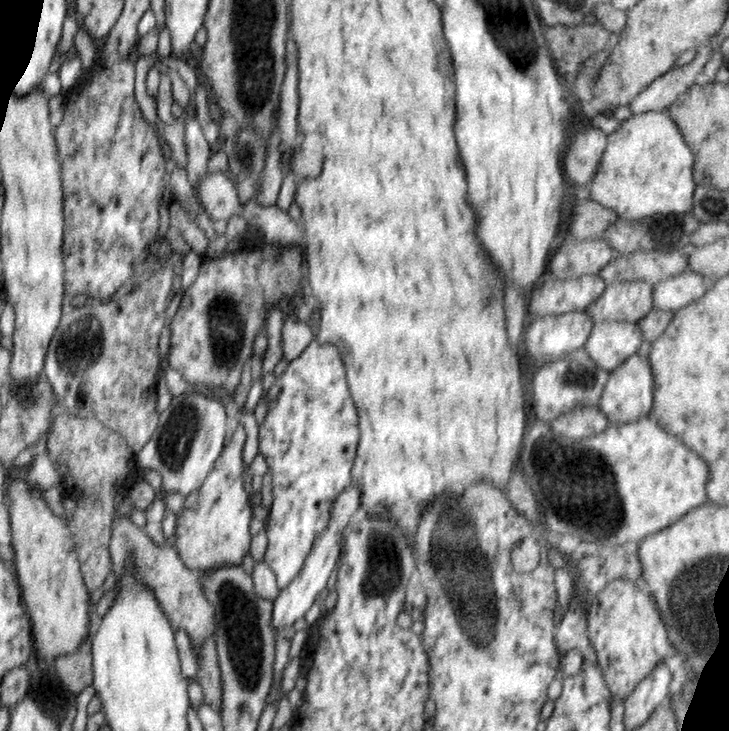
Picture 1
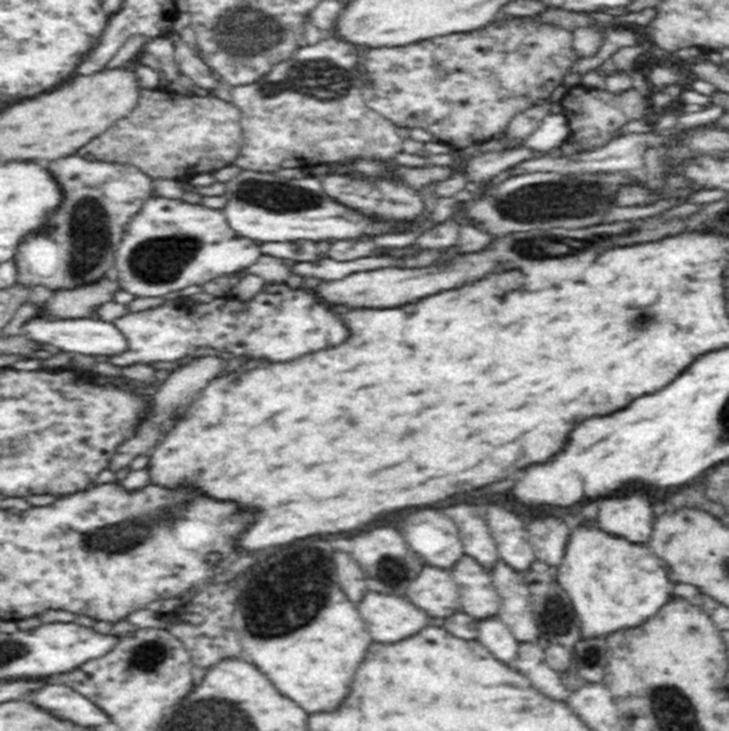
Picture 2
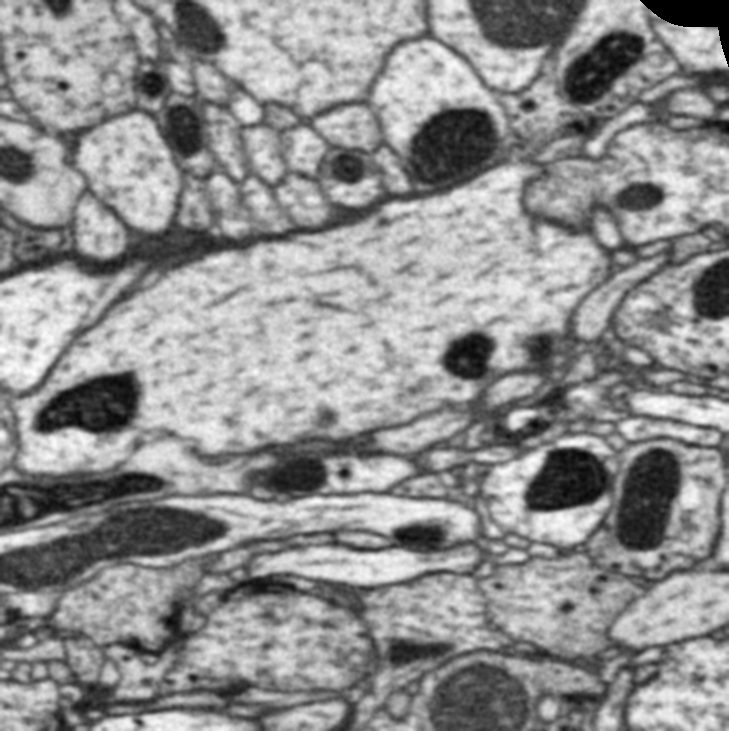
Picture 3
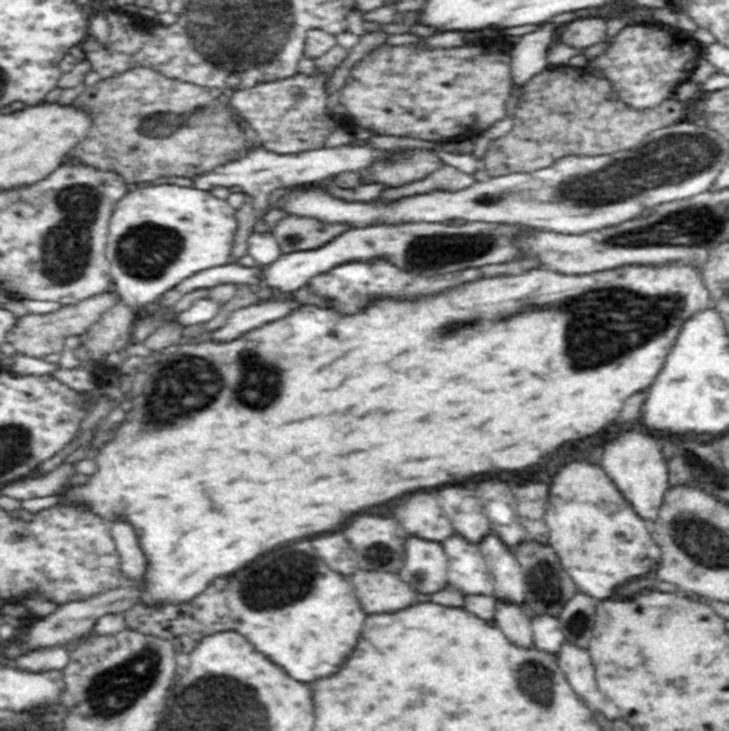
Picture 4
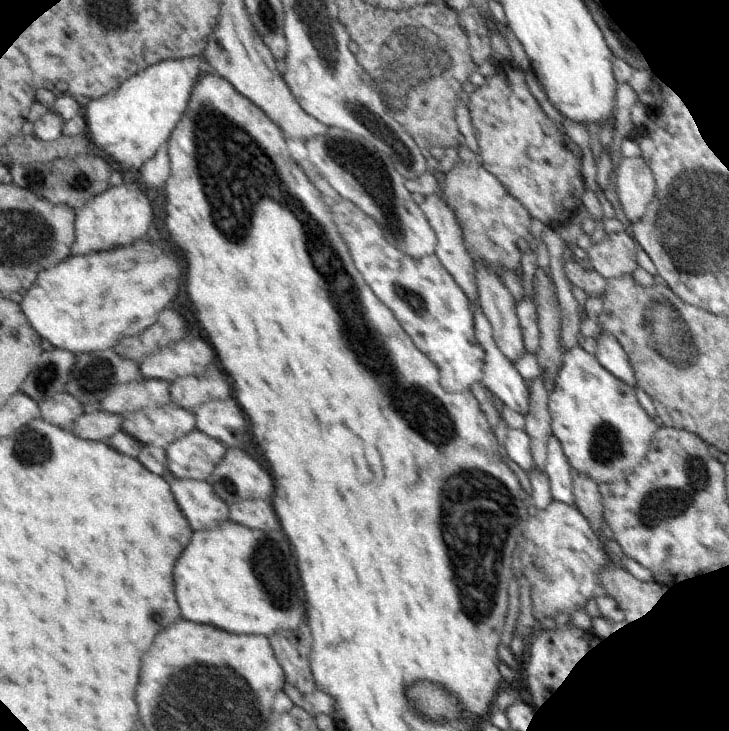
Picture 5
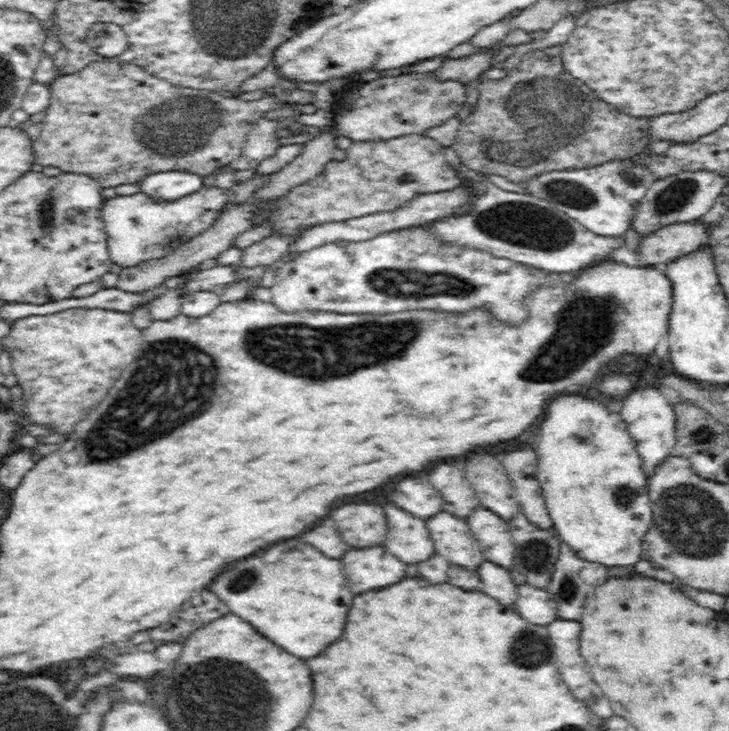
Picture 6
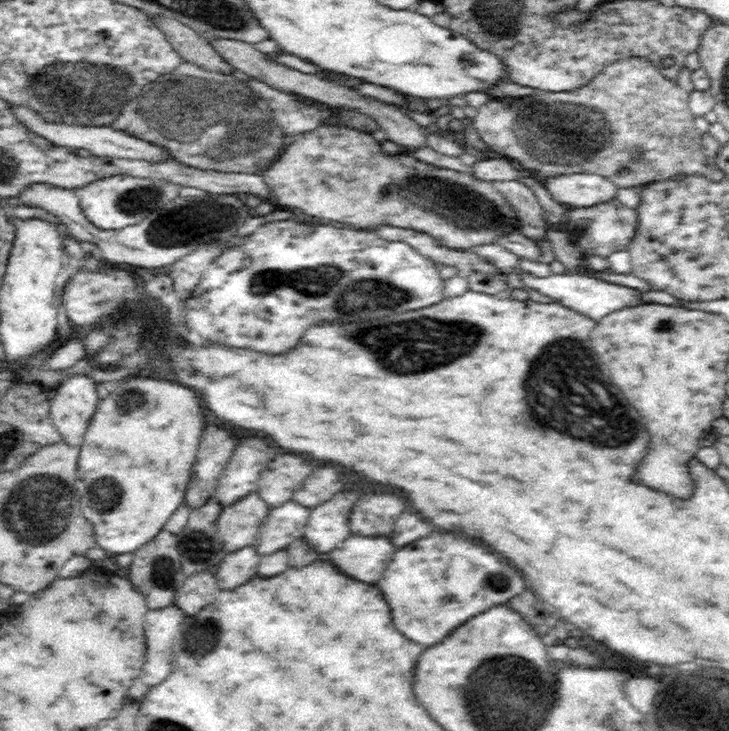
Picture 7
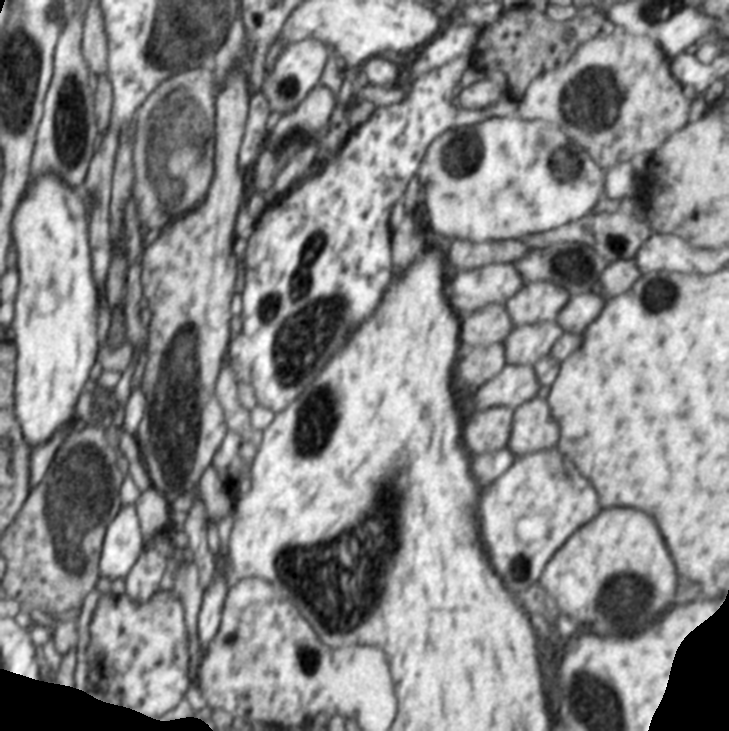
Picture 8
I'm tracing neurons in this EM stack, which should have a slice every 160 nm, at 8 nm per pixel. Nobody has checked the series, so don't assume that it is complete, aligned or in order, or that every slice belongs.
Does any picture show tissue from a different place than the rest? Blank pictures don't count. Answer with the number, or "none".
none

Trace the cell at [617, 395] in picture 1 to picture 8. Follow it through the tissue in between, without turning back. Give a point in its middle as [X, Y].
[534, 429]

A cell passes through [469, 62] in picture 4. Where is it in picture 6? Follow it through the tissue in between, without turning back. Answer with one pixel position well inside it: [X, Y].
[410, 105]

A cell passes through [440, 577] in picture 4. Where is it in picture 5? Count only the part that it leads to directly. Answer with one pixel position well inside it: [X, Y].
[192, 456]

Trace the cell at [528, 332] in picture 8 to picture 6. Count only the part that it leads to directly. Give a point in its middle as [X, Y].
[454, 543]

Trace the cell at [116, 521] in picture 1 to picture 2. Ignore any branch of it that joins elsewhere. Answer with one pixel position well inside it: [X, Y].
[102, 198]

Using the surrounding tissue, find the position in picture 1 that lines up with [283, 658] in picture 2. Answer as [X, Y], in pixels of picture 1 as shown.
[633, 508]

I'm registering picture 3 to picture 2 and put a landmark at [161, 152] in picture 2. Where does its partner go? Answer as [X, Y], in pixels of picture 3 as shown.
[563, 583]

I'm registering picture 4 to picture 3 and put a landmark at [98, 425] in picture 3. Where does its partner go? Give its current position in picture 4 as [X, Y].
[630, 300]

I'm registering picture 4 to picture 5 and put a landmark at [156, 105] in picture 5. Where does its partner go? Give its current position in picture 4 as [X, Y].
[696, 338]

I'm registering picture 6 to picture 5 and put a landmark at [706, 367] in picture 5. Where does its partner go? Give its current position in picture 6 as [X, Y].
[129, 117]

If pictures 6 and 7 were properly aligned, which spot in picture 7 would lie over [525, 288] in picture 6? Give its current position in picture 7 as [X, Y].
[203, 288]

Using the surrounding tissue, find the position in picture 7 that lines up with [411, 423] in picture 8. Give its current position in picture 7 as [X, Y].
[403, 428]

